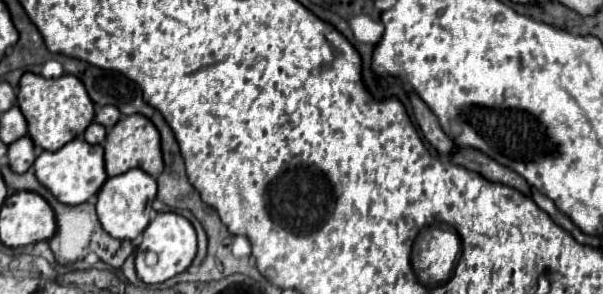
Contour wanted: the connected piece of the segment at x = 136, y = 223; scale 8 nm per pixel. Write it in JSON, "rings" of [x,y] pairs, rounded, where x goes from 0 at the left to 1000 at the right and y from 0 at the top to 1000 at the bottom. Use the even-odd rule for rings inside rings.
{"rings":[[[219,575],[202,595],[182,602],[166,643],[159,690],[169,779],[192,813],[212,813],[212,820],[226,813],[229,799],[239,793],[249,745],[255,738],[255,711],[252,711],[255,677],[259,677],[259,609],[242,582]]]}

